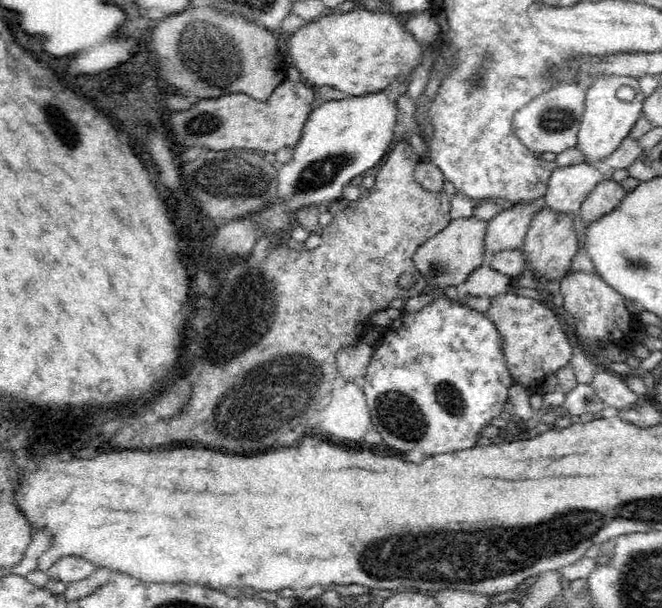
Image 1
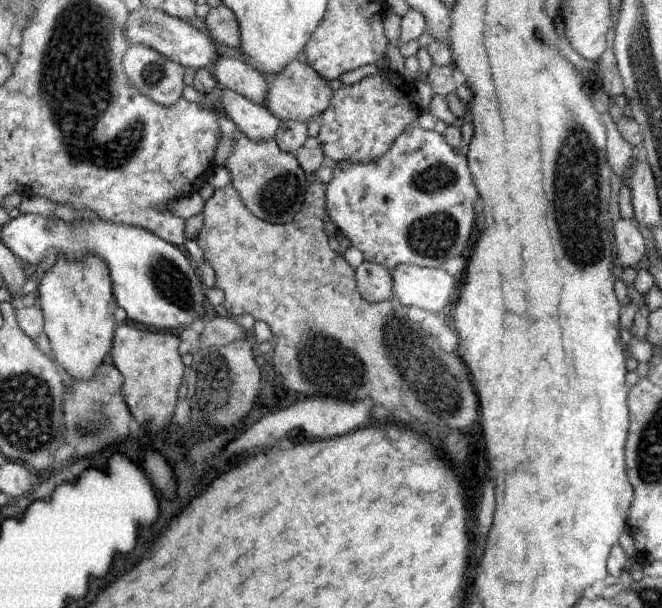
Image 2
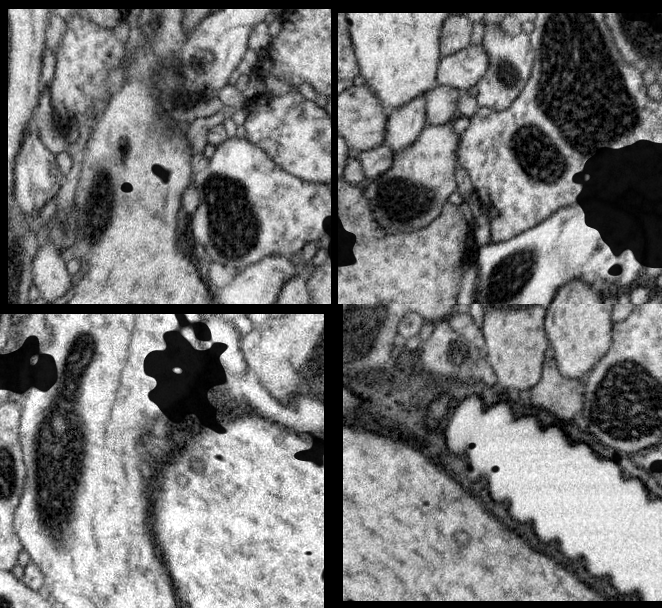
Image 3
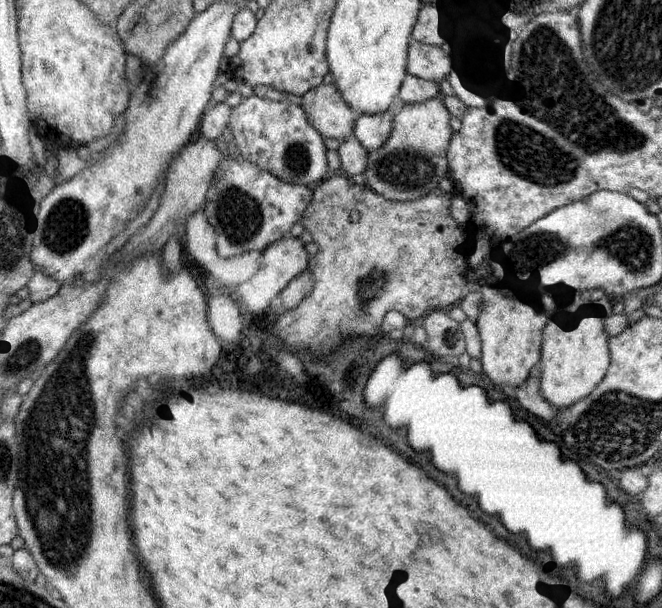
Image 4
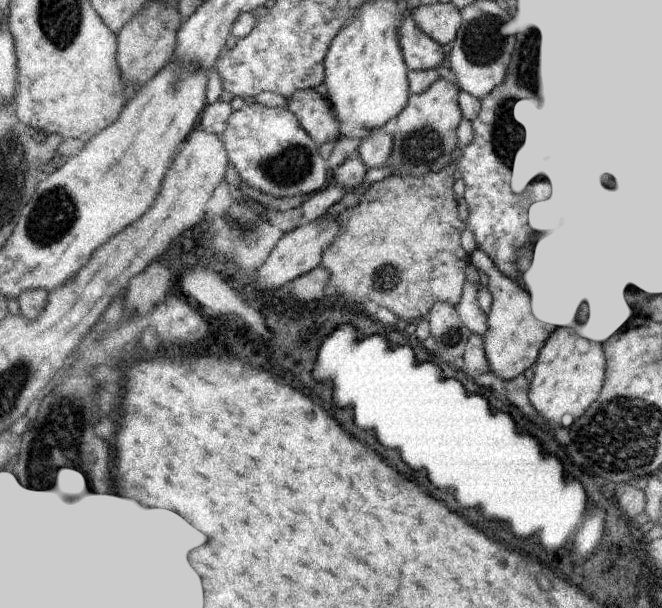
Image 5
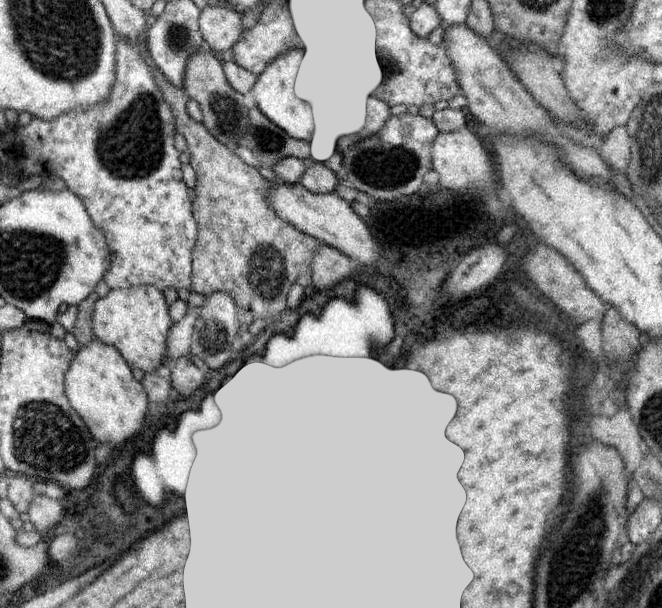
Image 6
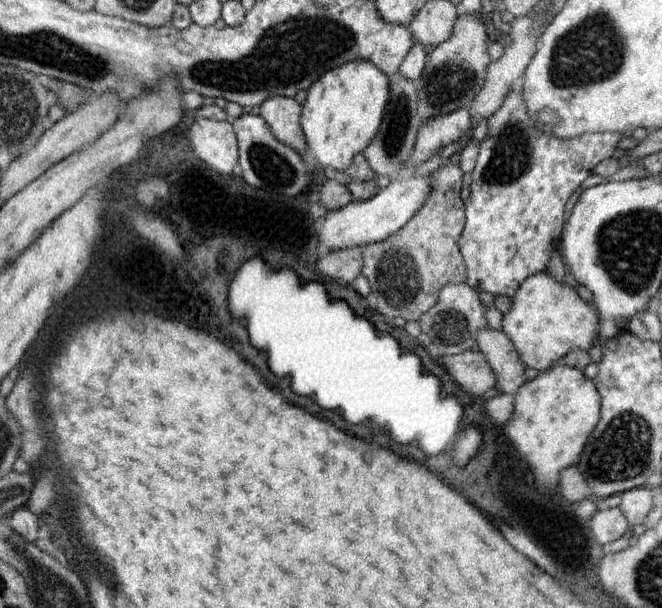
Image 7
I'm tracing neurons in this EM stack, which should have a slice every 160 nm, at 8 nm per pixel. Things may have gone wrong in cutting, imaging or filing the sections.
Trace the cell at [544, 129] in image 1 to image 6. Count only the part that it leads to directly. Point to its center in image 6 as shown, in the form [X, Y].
[175, 36]

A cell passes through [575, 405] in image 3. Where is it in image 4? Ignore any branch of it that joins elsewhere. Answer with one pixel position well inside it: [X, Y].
[531, 399]

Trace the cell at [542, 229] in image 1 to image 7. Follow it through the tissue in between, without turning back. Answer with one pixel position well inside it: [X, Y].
[283, 115]

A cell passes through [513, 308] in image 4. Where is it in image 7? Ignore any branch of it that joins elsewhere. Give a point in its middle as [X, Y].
[546, 318]

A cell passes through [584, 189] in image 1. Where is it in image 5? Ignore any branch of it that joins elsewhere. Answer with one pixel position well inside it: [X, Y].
[375, 151]

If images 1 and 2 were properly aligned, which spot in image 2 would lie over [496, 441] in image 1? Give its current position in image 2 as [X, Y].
[461, 138]

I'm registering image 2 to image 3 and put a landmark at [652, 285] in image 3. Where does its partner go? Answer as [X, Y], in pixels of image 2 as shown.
[5, 283]

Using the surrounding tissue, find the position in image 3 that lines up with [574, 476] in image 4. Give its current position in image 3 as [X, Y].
[588, 463]

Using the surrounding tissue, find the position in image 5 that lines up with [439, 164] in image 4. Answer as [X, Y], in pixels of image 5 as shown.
[444, 158]

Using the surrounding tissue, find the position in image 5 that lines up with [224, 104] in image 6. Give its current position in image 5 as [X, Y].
[434, 106]

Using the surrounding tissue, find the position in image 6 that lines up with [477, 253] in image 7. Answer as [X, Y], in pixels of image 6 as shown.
[175, 249]

